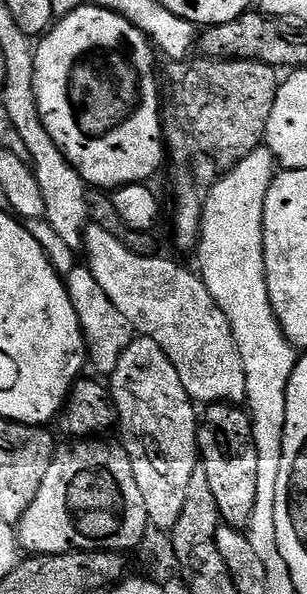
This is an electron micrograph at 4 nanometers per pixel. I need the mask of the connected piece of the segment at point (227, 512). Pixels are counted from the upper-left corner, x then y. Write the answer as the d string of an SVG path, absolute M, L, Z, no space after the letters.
M210 403L204 408L203 418L200 420L197 428L197 450L199 452L200 466L205 468L207 479L211 481L211 489L215 492L215 501L219 501L219 513L222 520L228 526L240 527L242 529L248 528L251 521L251 513L255 509L255 493L259 489L259 453L255 449L255 441L253 440L253 423L249 420L248 410L244 406L234 405L232 403Z

